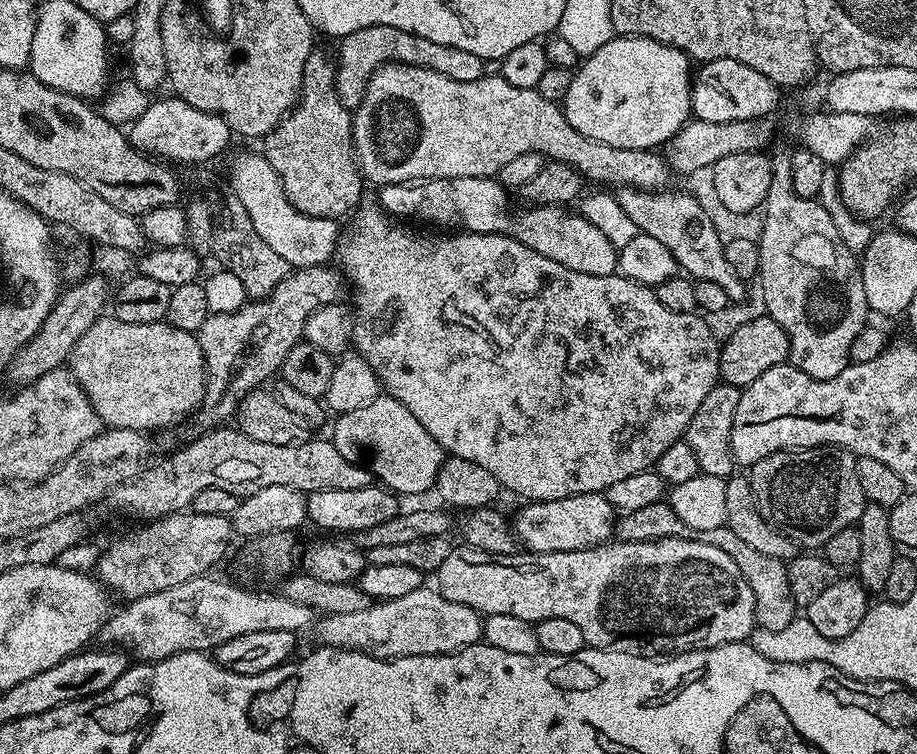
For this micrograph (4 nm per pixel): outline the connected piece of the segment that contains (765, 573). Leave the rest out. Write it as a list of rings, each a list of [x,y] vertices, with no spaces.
[[[664,500],[654,502],[654,506],[646,506],[643,510],[623,513],[614,525],[614,532],[619,539],[632,542],[650,542],[662,538],[686,538],[694,542],[706,542],[710,546],[718,546],[718,550],[726,550],[730,558],[742,570],[742,578],[746,578],[746,586],[754,594],[754,606],[756,607],[756,622],[759,627],[766,630],[783,630],[790,626],[792,620],[797,619],[798,605],[792,597],[790,590],[790,578],[788,577],[787,563],[778,558],[769,558],[758,550],[752,549],[743,538],[738,538],[734,530],[722,527],[718,530],[694,530],[674,514],[674,510]]]

